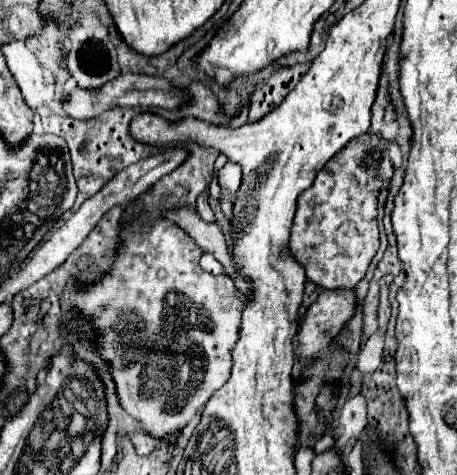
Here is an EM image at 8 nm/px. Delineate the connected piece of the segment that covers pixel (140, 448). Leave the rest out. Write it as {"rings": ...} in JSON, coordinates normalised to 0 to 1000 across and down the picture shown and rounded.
{"rings":[[[295,909],[295,914],[282,914],[282,918],[287,918],[300,952],[309,952],[309,956],[326,956],[326,952],[330,952],[339,939],[348,939],[348,931],[352,931],[352,926],[335,922],[335,918],[317,914],[317,909]]]}

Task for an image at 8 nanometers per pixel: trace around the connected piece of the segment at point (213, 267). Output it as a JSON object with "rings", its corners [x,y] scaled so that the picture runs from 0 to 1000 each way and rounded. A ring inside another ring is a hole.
{"rings":[[[444,531],[440,547],[435,547],[435,560],[440,560],[444,568],[453,568],[453,573],[488,573],[484,552],[479,552],[462,531]]]}

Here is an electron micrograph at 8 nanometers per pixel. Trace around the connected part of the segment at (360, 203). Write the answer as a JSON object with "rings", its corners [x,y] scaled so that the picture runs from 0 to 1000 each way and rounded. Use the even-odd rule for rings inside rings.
{"rings":[[[794,282],[764,299],[711,354],[694,366],[685,392],[654,413],[650,451],[637,480],[637,531],[659,556],[667,556],[672,585],[707,606],[772,606],[794,581],[799,568],[829,522],[829,484],[825,484],[825,408],[838,387],[851,387],[860,371],[860,345],[842,328],[834,291],[816,282]]]}

